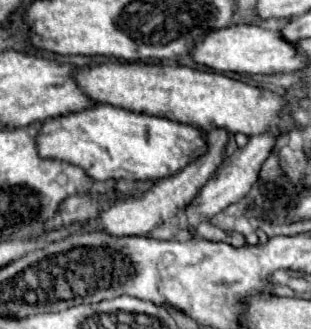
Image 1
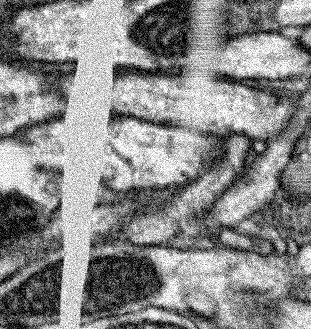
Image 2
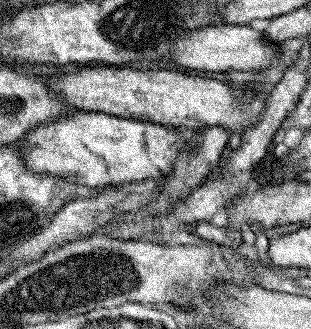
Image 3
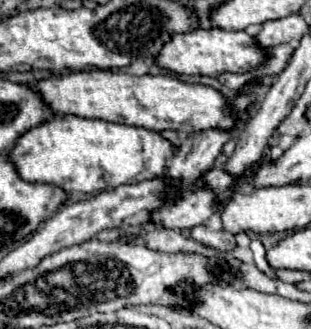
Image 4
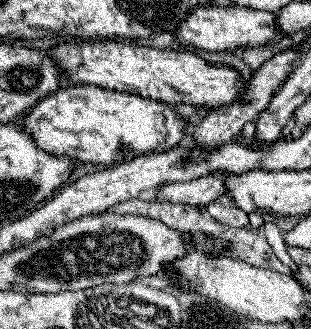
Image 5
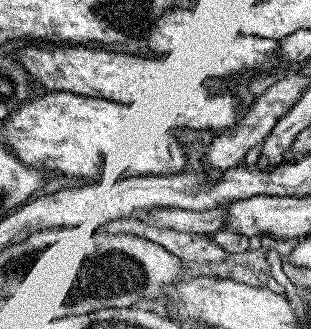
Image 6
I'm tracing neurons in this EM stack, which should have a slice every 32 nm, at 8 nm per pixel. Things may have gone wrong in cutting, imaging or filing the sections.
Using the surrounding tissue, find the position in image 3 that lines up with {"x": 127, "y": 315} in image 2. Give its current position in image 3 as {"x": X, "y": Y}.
{"x": 103, "y": 311}

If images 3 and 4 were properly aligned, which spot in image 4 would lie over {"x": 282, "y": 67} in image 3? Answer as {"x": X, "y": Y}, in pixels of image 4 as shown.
{"x": 277, "y": 72}

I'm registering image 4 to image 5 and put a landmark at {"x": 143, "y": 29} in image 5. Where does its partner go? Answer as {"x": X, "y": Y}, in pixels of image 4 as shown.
{"x": 117, "y": 57}

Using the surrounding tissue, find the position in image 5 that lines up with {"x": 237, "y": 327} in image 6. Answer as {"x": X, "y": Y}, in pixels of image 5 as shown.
{"x": 237, "y": 304}

